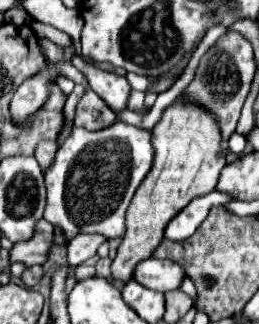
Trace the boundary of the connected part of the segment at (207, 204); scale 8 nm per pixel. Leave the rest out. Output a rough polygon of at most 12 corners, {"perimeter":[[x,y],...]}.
{"perimeter":[[227,192],[193,198],[165,228],[167,240],[187,240],[215,204],[233,202]]}

